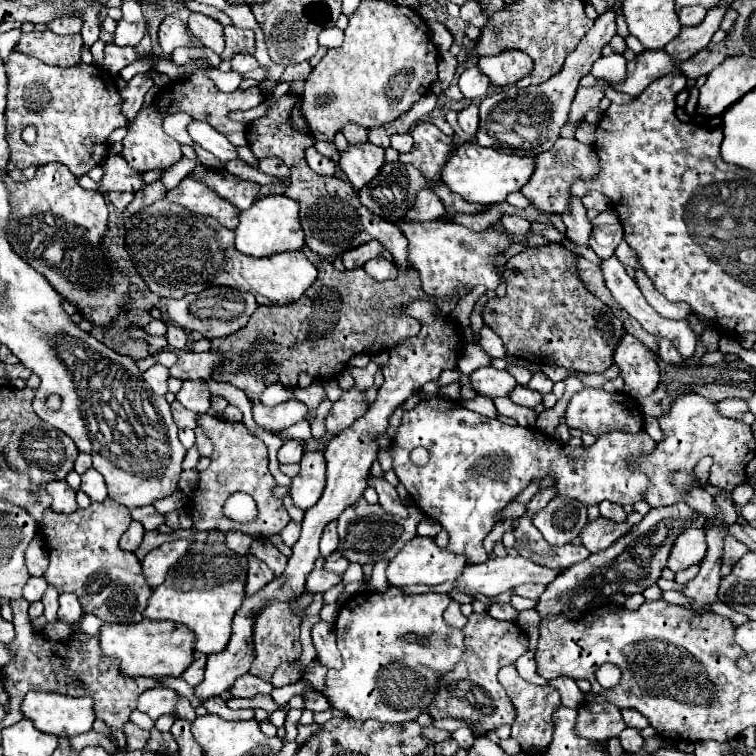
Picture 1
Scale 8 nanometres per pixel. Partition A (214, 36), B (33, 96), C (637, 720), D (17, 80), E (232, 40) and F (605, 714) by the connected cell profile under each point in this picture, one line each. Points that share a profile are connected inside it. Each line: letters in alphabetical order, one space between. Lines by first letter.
A
B D
C
E
F

